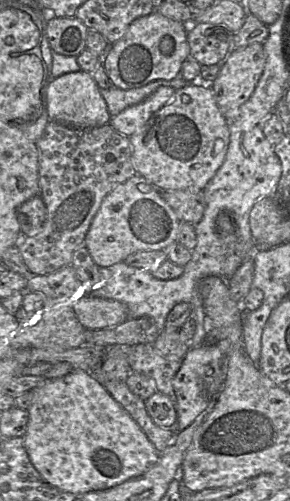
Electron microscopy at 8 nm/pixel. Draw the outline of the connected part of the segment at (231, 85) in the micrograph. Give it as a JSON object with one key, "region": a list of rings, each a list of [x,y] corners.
{"region":[[[261,43],[232,49],[223,61],[220,73],[212,84],[212,91],[229,123],[238,118],[240,107],[253,94],[265,63],[266,55]]]}

